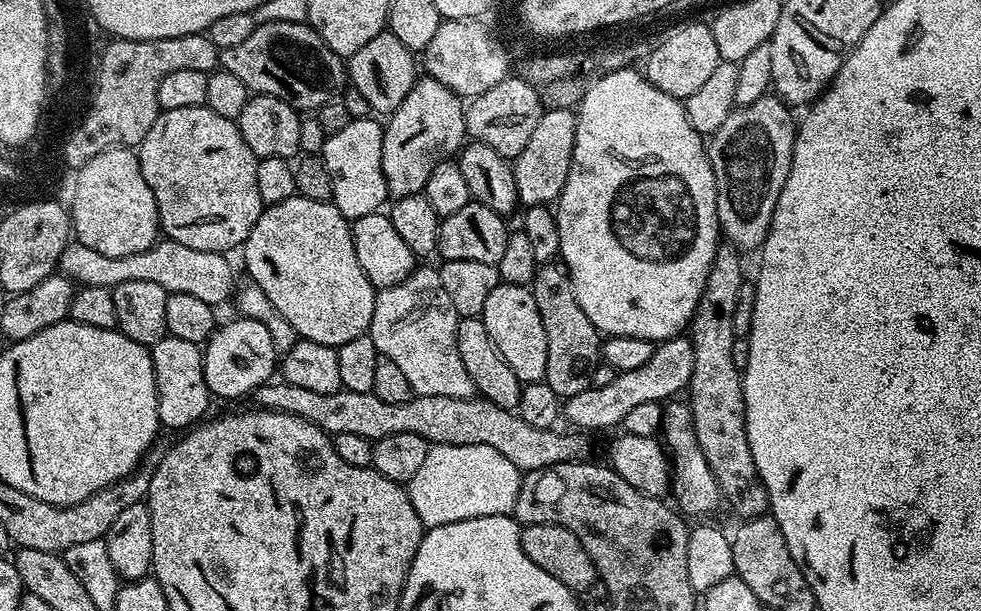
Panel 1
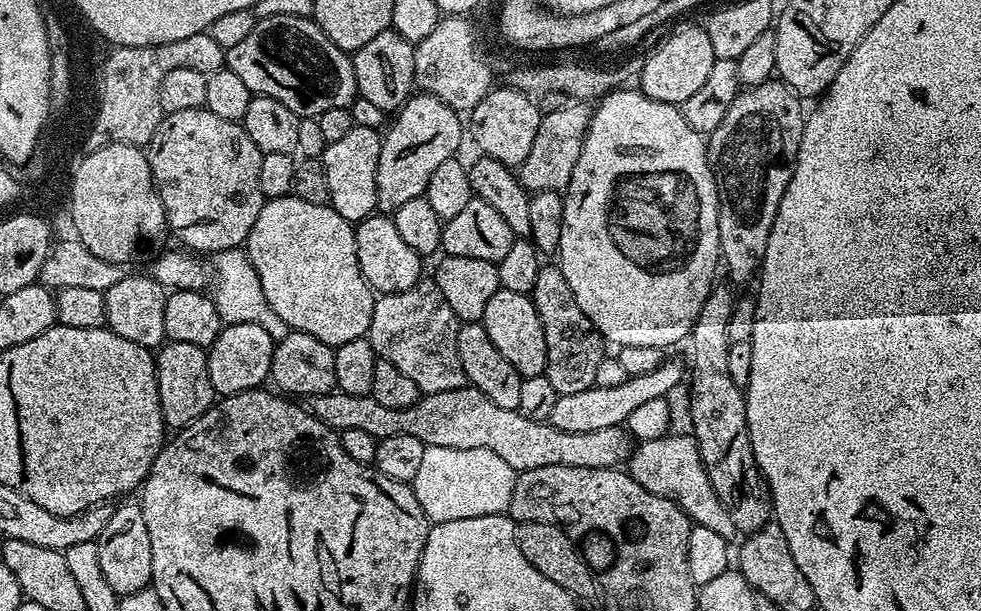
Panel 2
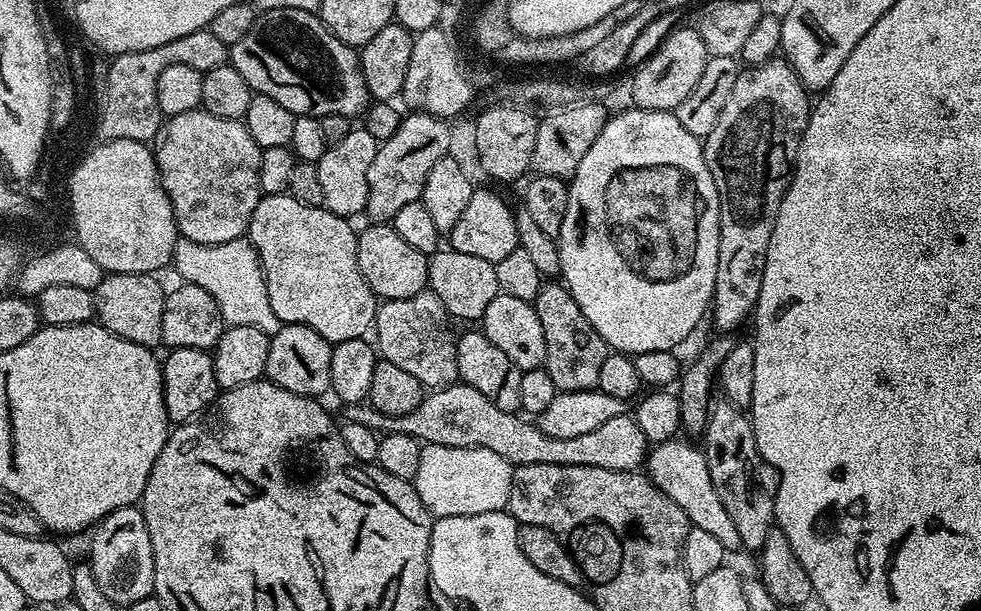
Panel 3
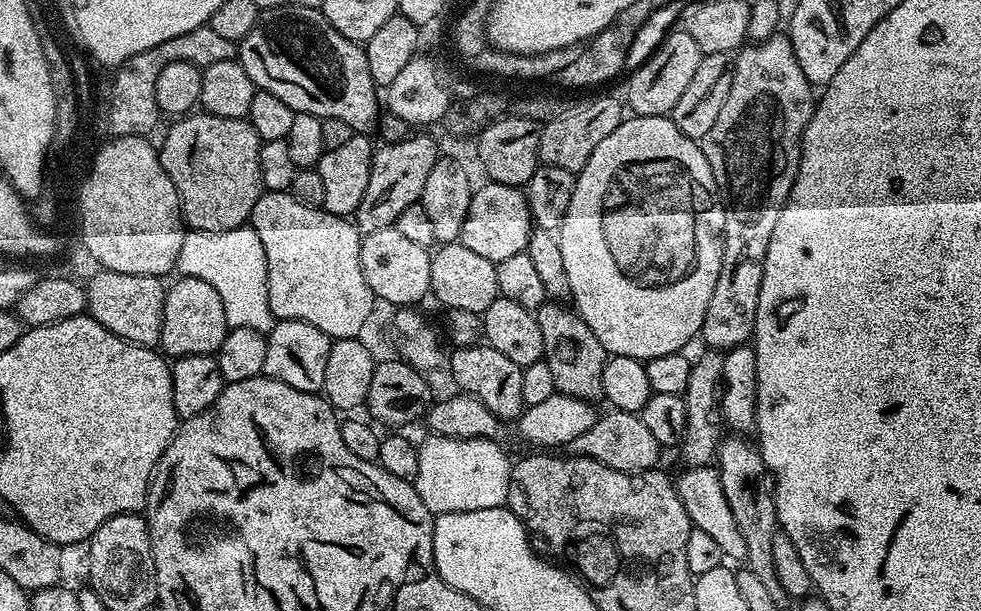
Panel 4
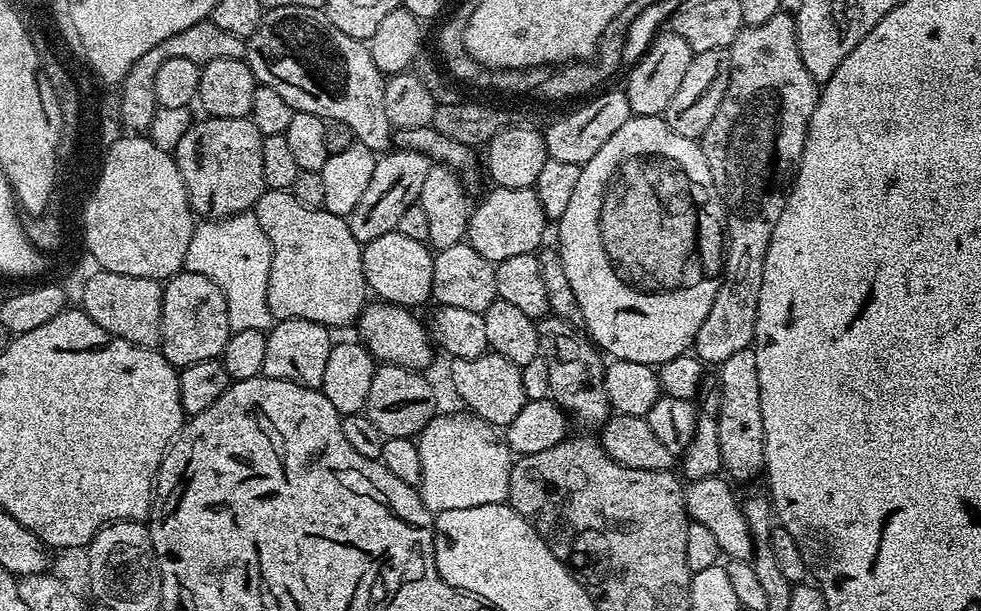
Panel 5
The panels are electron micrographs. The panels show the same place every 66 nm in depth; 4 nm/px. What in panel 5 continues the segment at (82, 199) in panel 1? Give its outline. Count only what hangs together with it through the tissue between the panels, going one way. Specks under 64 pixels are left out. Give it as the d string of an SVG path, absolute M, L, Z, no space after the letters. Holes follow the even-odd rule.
M124 134L121 140L116 140L108 148L108 153L103 154L102 160L106 167L102 170L102 178L100 180L100 188L96 188L92 204L88 204L86 210L86 246L91 246L93 258L100 256L99 267L106 272L114 274L130 274L134 278L150 278L167 282L181 271L184 267L184 259L186 258L186 250L190 250L190 238L192 237L192 229L194 227L194 213L192 211L192 203L188 201L188 191L186 190L186 182L182 182L182 174L178 170L173 153L171 151L159 148L157 144L144 134Z

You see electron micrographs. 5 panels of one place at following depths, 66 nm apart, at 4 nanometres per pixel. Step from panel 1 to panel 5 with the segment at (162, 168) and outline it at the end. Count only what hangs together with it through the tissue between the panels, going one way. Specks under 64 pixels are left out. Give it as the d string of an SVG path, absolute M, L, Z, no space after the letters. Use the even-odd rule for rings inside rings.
M208 116L203 119L197 119L192 127L186 130L186 134L182 134L178 146L174 149L174 159L182 174L182 182L186 182L188 201L192 203L193 213L200 218L221 220L223 216L233 216L239 212L255 209L258 198L266 190L262 178L264 135L247 116L242 118Z

